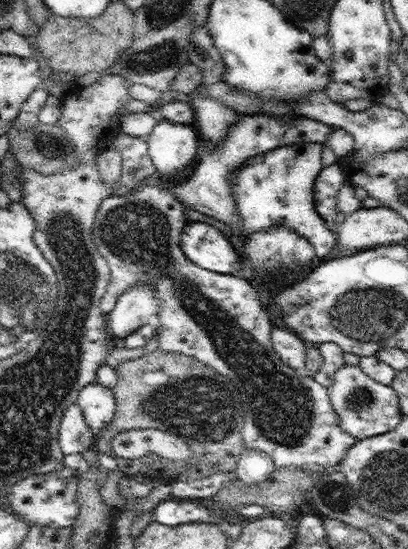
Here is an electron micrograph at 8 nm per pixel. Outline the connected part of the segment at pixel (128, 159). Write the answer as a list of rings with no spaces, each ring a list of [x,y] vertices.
[[[117,131],[112,140],[122,156],[120,180],[127,190],[136,190],[156,170],[148,153],[146,139]]]

